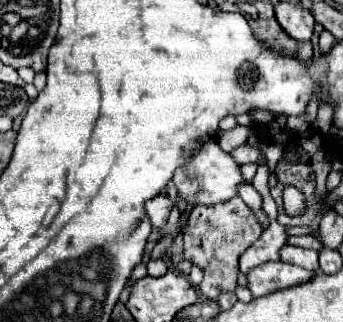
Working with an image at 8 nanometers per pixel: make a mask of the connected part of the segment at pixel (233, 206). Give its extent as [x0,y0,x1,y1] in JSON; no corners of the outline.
[183,197,261,300]

